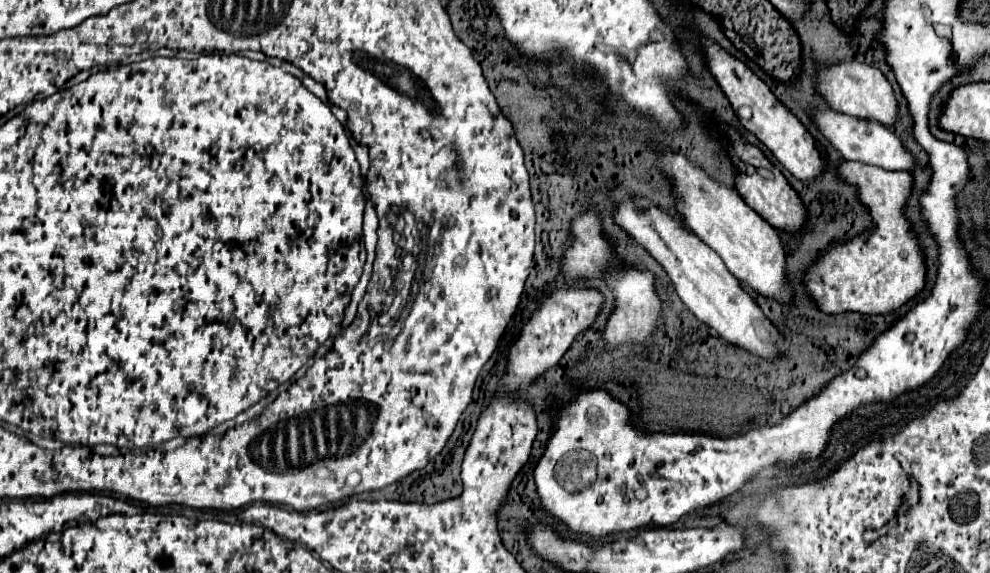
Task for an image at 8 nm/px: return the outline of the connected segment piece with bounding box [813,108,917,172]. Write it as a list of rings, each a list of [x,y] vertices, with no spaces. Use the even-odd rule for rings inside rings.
[[[829,108],[817,110],[817,112],[819,114],[813,114],[815,124],[823,132],[823,136],[827,140],[831,140],[831,144],[841,152],[841,156],[845,160],[857,160],[863,164],[879,166],[883,170],[905,170],[905,172],[915,170],[915,166],[917,166],[915,156],[901,144],[901,140],[887,126],[881,126],[879,122],[873,122],[873,120],[847,116],[847,114],[829,110]]]

